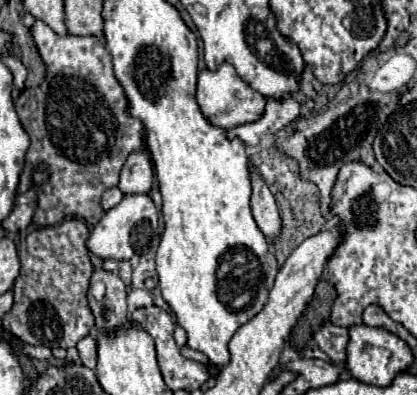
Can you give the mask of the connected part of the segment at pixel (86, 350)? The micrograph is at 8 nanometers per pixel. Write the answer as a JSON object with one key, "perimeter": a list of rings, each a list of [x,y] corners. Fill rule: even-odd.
{"perimeter":[[[88,335],[88,337],[84,337],[84,339],[76,345],[76,349],[78,349],[78,353],[80,353],[80,361],[82,361],[86,367],[94,369],[94,367],[96,367],[96,339]]]}

